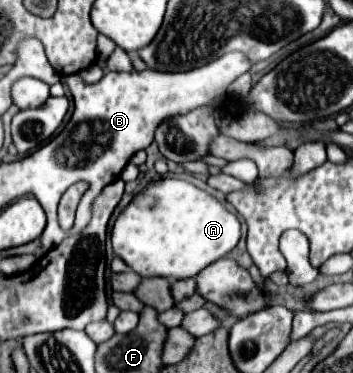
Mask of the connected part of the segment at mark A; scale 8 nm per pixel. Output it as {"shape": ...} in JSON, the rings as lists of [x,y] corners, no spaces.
{"shape":[[[160,179],[138,193],[118,215],[110,241],[114,253],[140,277],[188,279],[226,257],[240,239],[240,221],[210,193],[182,179]]]}

